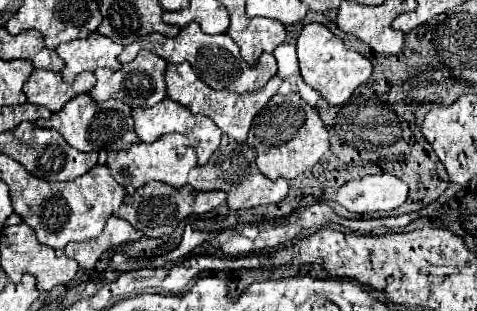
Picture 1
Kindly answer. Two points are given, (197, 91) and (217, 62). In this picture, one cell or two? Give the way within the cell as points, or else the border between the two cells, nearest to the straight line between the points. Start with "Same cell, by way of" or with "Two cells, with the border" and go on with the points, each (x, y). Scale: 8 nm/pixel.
Two cells, with the border (167, 64), (188, 62), (192, 66), (194, 73), (206, 85), (217, 90), (227, 89), (238, 93), (252, 92), (265, 87), (268, 81), (277, 74)

